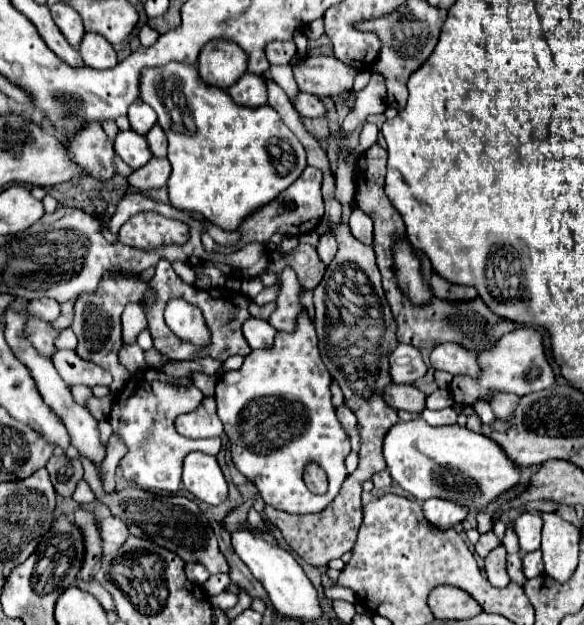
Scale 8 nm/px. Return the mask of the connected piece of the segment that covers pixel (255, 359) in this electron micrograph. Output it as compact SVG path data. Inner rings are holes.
M303 313L299 317L299 325L295 333L277 333L273 347L251 351L247 361L237 371L227 371L217 381L217 411L219 419L225 425L225 433L231 441L231 455L233 463L241 475L255 483L261 491L261 497L267 505L287 513L319 513L323 511L339 493L347 471L345 471L345 457L351 451L349 437L341 423L337 421L335 407L331 403L329 391L331 375L323 365L317 349L317 335L309 321L309 315ZM307 463L319 463L327 477L329 477L329 491L325 495L313 495L303 483L303 469Z

